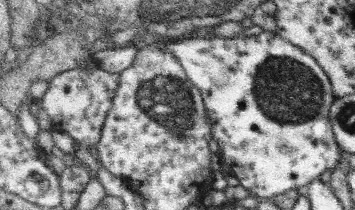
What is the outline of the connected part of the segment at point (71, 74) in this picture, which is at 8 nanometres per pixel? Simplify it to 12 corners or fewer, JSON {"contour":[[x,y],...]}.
{"contour":[[94,64],[49,80],[59,130],[98,148],[120,73]]}

